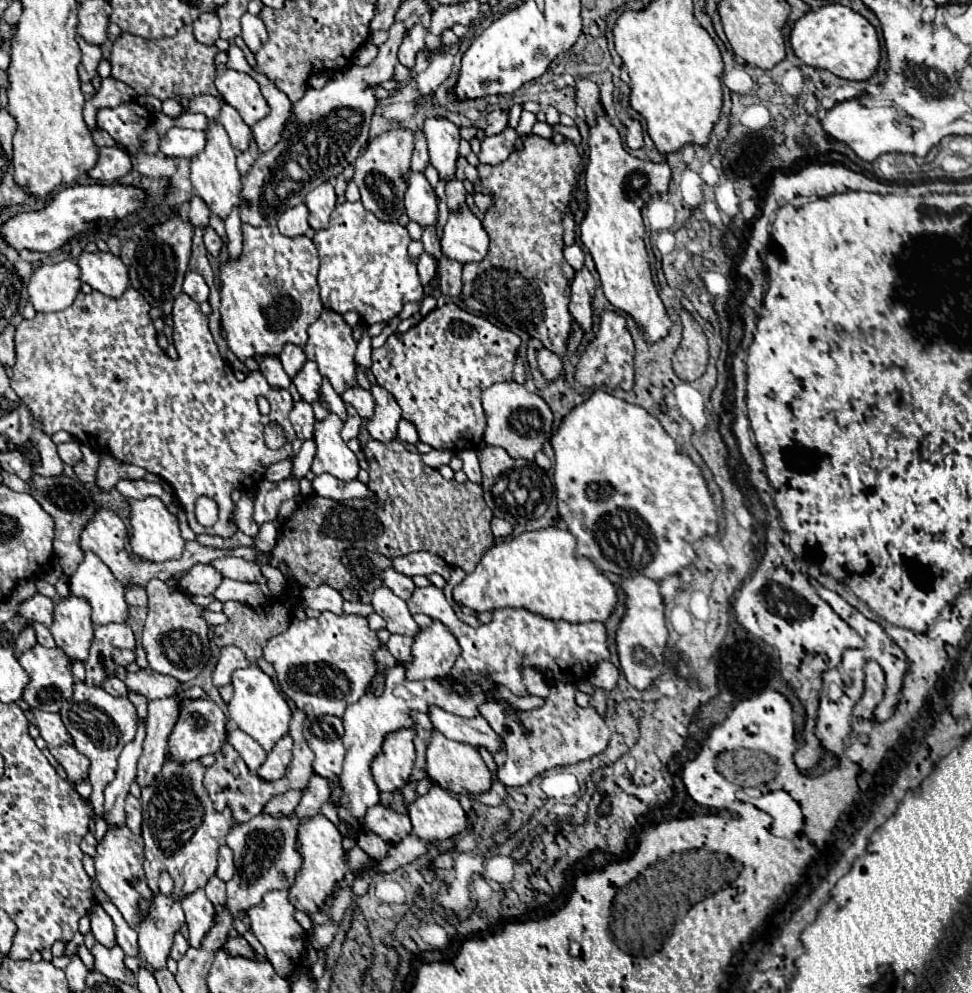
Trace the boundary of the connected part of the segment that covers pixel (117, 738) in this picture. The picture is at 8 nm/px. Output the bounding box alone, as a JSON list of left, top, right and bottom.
[59,683,137,834]

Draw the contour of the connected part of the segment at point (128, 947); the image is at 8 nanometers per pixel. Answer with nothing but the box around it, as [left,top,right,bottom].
[101,901,139,957]

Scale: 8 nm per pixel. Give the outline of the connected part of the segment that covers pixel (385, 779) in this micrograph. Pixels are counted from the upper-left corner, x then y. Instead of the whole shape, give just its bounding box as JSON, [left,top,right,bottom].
[371,729,415,791]

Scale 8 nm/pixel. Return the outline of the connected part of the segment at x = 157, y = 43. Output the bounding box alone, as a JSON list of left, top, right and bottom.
[111,25,221,107]

